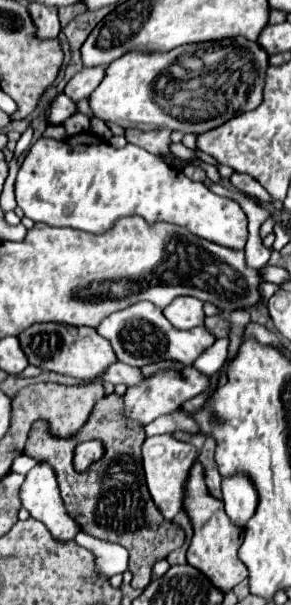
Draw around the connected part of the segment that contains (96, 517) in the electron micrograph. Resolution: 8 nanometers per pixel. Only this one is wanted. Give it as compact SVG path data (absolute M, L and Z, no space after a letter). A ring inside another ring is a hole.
M109 394L99 400L97 408L93 408L93 416L89 416L87 424L81 428L81 432L77 432L77 436L69 440L55 438L47 432L45 422L37 422L31 426L23 450L27 456L35 458L37 462L47 462L55 470L65 508L87 534L127 548L133 588L145 588L153 578L155 562L181 548L185 540L183 530L177 524L165 520L151 500L141 466L143 440L145 432L141 424L129 424L129 420L121 420L121 396ZM85 440L103 442L105 454L103 458L95 460L87 472L77 472L73 466L73 452L77 444Z

